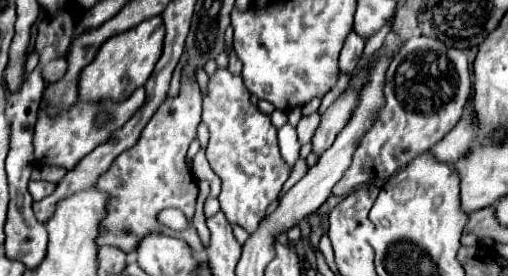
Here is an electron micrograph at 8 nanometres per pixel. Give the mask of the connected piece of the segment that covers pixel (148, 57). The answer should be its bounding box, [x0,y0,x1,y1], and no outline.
[78,17,164,101]

